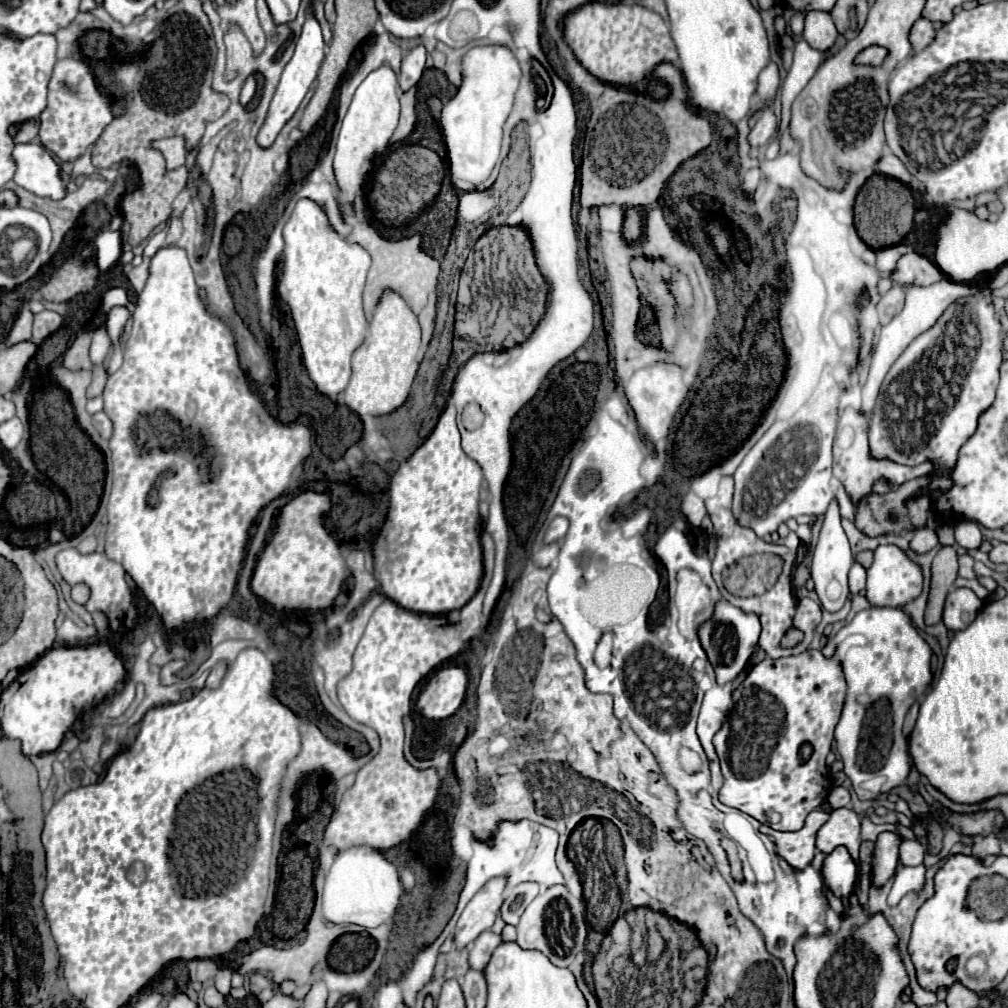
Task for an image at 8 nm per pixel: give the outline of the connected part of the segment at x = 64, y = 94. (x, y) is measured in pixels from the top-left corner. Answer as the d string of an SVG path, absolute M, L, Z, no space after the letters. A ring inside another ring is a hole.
M60 59L48 83L48 105L40 115L40 141L60 161L76 161L114 119L110 99L96 87L90 67L80 59Z

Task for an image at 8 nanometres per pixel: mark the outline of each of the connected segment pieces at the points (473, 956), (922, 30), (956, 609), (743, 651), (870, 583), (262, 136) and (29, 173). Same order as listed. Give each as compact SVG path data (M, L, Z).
M482 931L482 935L478 935L478 939L472 943L472 949L470 949L470 957L468 957L468 963L472 969L484 969L486 963L490 961L490 955L492 951L502 943L502 937L492 933L492 931Z
M920 17L918 23L914 23L914 27L912 27L912 31L910 31L910 43L912 43L914 53L918 53L918 51L922 51L926 45L930 45L930 39L934 39L932 21Z
M952 589L946 597L942 621L950 631L966 629L974 621L974 617L982 609L982 605L984 605L984 601L978 599L974 595L974 591L970 591L970 589Z
M720 599L716 603L714 615L698 627L698 637L702 643L702 649L706 651L714 671L716 671L716 681L718 685L724 685L744 669L746 661L754 653L760 637L760 619L756 613L744 613L742 609L730 605L726 599Z
M878 545L874 549L874 561L866 573L866 599L872 607L904 607L922 593L922 569L896 545Z
M308 7L308 9L306 9L306 23L304 23L302 35L300 35L300 39L298 39L298 43L296 43L296 51L294 51L290 63L284 67L282 79L280 79L280 83L278 83L278 87L276 87L274 97L272 97L272 103L270 103L268 113L266 113L264 125L260 127L258 135L256 135L258 147L262 147L262 149L272 147L272 143L276 141L278 133L282 131L282 127L294 117L294 113L298 111L302 99L306 97L310 85L314 83L314 79L316 79L316 75L318 75L320 63L322 63L322 59L324 59L324 53L326 53L326 43L324 43L324 39L322 39L322 27L320 27L316 15L314 15L314 7Z
M18 143L12 151L12 159L16 163L14 171L16 185L40 197L62 199L64 183L60 179L60 167L42 145Z

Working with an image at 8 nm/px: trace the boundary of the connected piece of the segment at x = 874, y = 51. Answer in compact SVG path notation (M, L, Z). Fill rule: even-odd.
M870 47L870 51L862 51L862 55L858 55L858 63L878 65L882 63L882 55L886 55L886 51L878 51L878 47Z

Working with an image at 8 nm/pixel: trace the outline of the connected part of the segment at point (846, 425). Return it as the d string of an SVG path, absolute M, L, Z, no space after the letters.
M844 409L840 415L840 421L838 421L838 429L836 429L836 439L834 439L834 449L832 449L832 455L834 455L832 471L838 479L842 479L852 501L858 499L858 495L866 495L866 491L870 491L870 487L876 481L888 481L892 485L902 485L908 479L922 477L922 475L930 473L930 463L922 463L918 467L902 467L896 463L886 463L886 459L870 459L868 423L870 423L870 417L864 417L858 411Z

